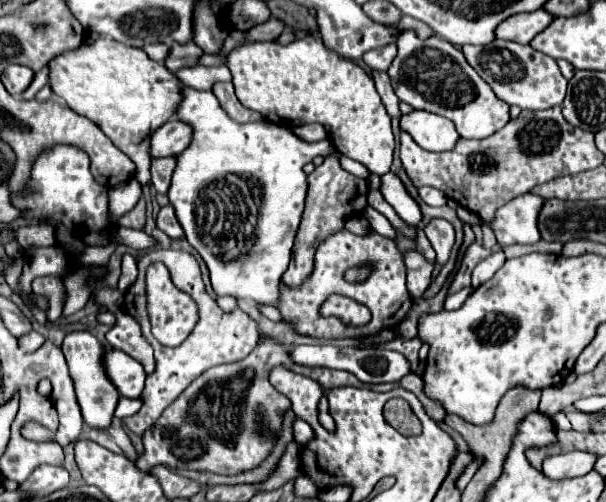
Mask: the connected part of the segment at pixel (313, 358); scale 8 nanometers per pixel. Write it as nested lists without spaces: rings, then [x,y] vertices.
[[[323,344],[323,346],[295,346],[295,348],[291,348],[289,356],[291,356],[291,360],[295,364],[303,364],[303,366],[325,366],[325,368],[347,370],[347,372],[355,374],[365,384],[397,382],[405,374],[411,372],[411,366],[409,366],[409,362],[405,360],[403,354],[385,350],[381,346],[377,346],[377,348],[373,348],[373,346],[371,348],[337,348],[337,346],[331,346],[331,344]]]

